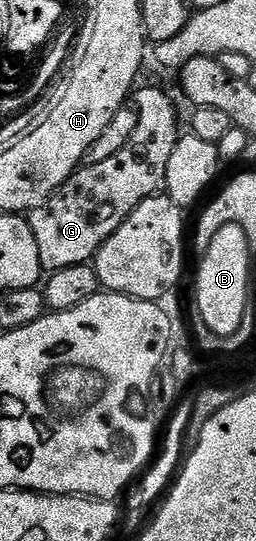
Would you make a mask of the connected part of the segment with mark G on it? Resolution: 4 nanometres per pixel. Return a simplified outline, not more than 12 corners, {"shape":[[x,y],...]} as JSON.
{"shape":[[139,87],[132,138],[28,213],[43,273],[89,264],[166,191],[180,135]]}

